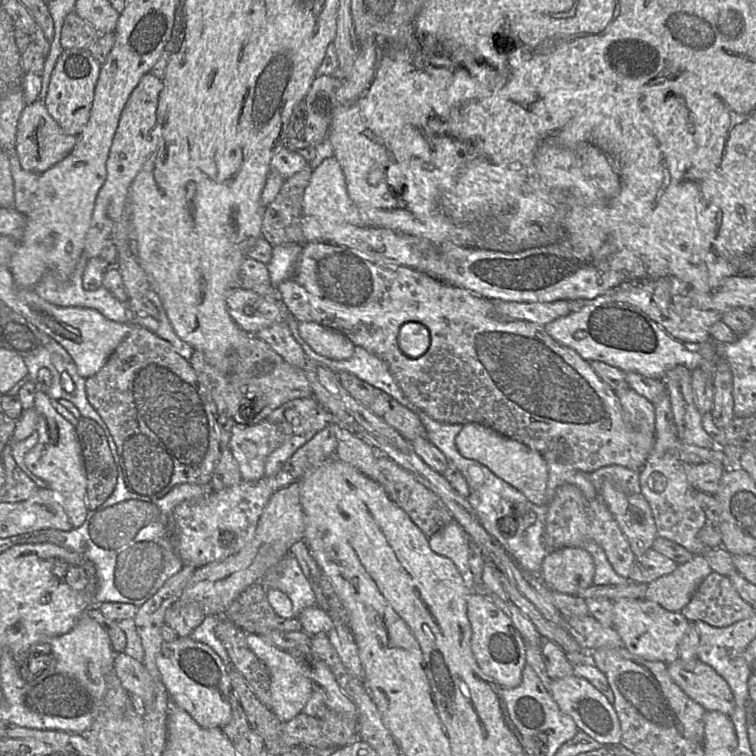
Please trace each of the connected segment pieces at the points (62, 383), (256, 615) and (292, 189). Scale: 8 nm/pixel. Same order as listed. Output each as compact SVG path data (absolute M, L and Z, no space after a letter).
M50 339L37 354L24 358L24 361L28 368L28 375L30 376L30 380L36 384L37 389L40 389L38 371L40 368L46 367L50 370L52 375L50 388L47 392L45 392L48 397L54 401L58 401L59 399L66 399L72 402L79 409L81 417L94 420L97 424L100 425L106 436L107 432L105 429L108 431L109 429L101 416L92 407L87 398L86 379L78 373L77 366L72 356L60 343L54 339Z
M257 584L244 589L223 615L247 634L264 635L271 630L303 630L298 618L277 615L268 602L264 588Z
M306 165L303 169L286 179L274 200L264 208L261 235L273 247L287 243L305 244L307 242L302 230L302 208L304 191L312 172L313 169Z

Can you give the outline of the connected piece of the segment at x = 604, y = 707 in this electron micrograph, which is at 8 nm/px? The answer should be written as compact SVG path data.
M574 675L551 680L550 694L560 710L573 719L580 731L602 745L620 743L621 727L613 705L588 680Z

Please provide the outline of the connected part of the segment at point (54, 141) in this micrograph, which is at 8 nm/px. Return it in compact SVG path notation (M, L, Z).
M42 100L27 104L20 115L15 151L24 170L41 174L63 160L74 148L77 138L66 134L51 117Z

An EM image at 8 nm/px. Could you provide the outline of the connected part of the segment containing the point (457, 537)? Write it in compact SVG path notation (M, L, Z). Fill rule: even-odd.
M455 520L432 534L429 538L429 547L435 553L453 561L465 583L472 586L474 579L468 562L470 538Z

